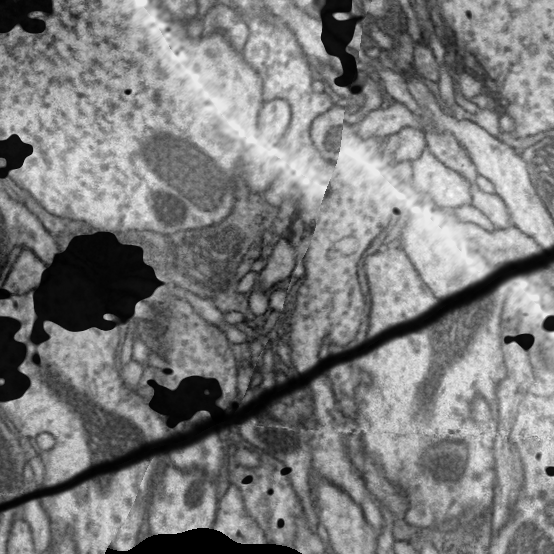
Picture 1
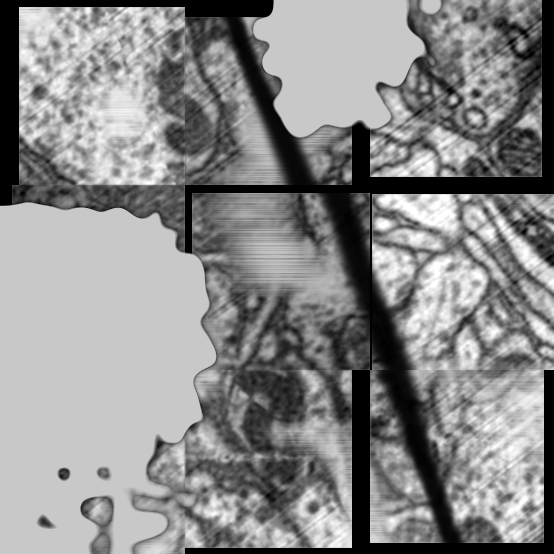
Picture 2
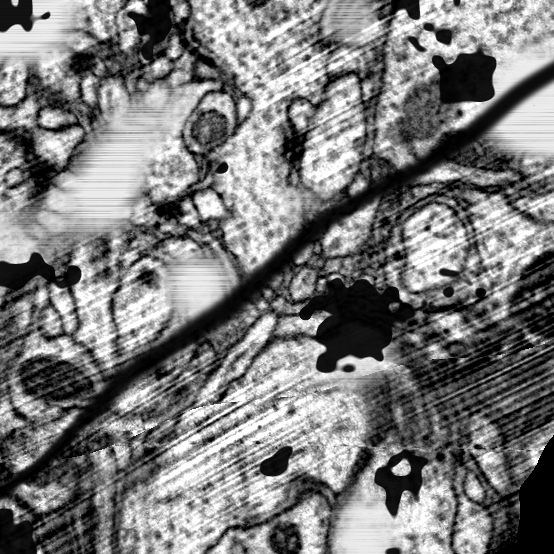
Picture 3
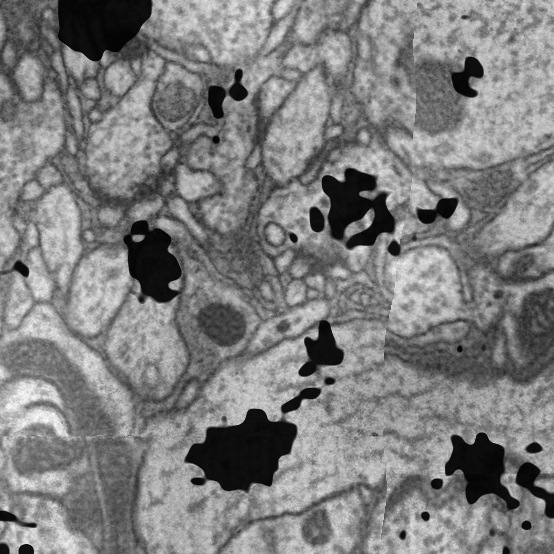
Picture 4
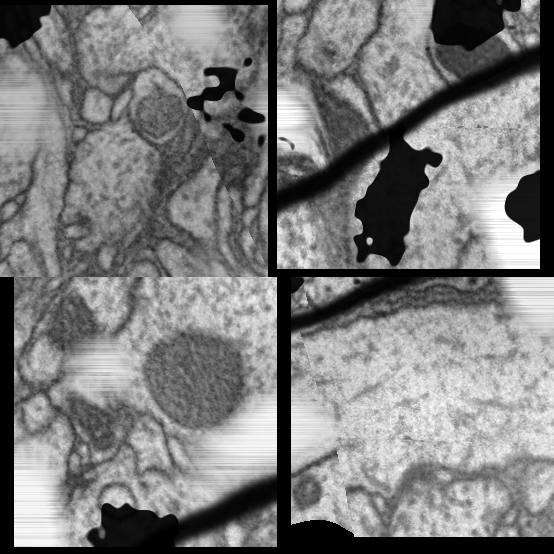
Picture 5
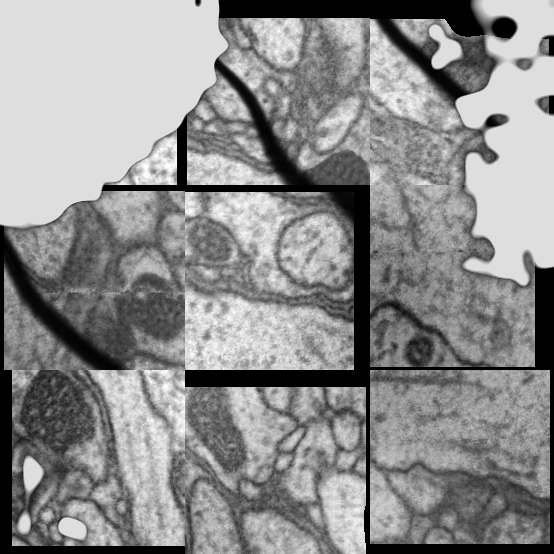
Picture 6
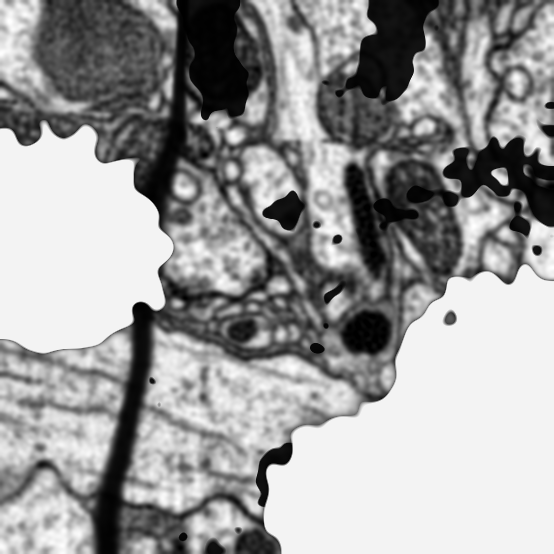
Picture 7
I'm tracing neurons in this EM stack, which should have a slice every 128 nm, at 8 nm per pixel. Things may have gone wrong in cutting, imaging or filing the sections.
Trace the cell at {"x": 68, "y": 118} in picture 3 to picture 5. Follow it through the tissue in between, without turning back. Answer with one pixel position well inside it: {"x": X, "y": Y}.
{"x": 17, "y": 69}

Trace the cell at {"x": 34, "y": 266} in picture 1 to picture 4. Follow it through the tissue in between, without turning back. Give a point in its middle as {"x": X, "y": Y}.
{"x": 533, "y": 262}

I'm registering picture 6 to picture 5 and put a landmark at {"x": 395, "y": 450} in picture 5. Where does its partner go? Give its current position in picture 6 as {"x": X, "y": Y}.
{"x": 543, "y": 449}

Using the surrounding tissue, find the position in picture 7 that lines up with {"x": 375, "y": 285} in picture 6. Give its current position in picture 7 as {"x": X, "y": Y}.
{"x": 193, "y": 482}

